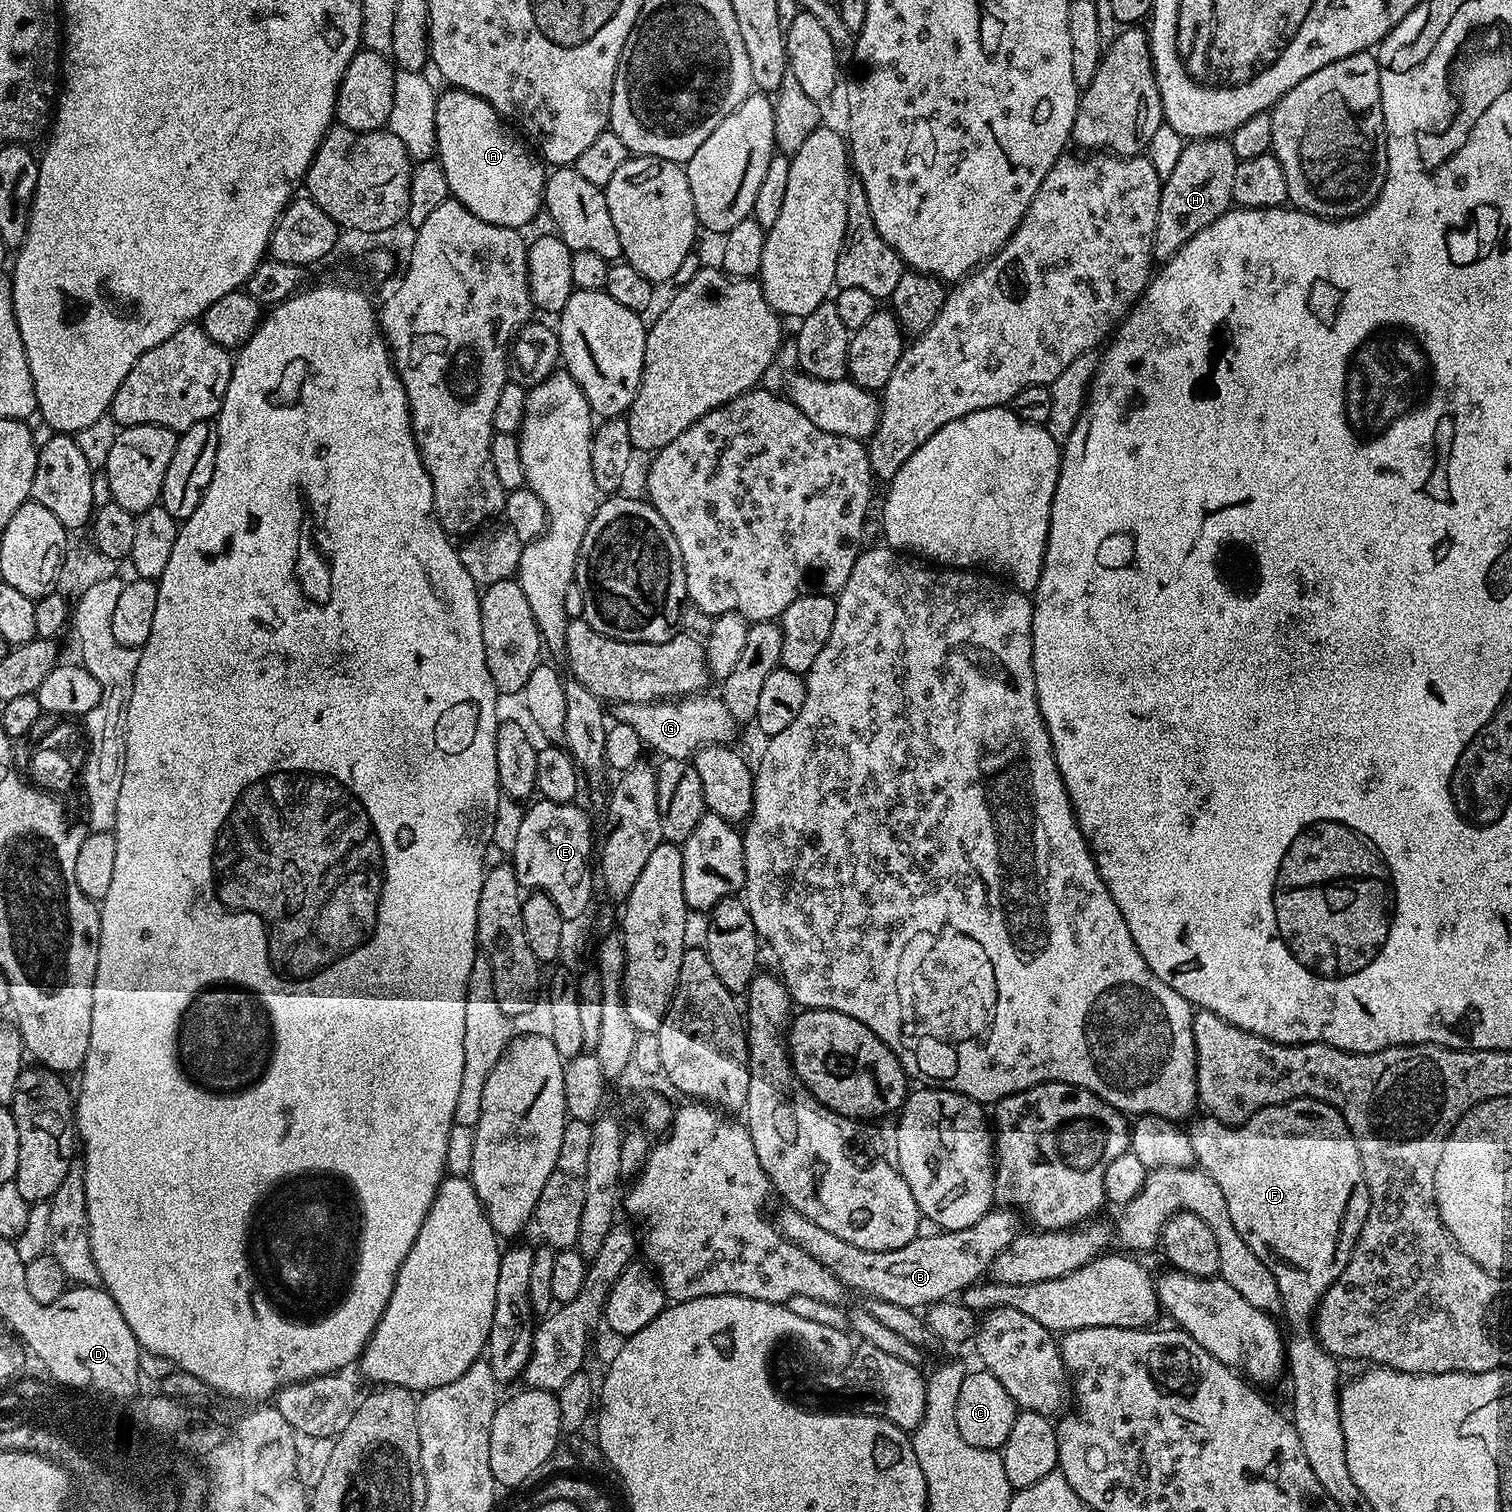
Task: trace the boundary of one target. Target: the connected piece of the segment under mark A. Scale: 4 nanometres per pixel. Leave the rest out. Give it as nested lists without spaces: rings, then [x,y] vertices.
[[[449,87],[444,91],[448,92],[441,91],[436,97],[436,151],[446,174],[451,199],[466,206],[466,210],[482,218],[482,222],[490,222],[494,226],[527,229],[527,224],[542,212],[545,165],[537,159],[533,149],[498,115],[494,106],[490,106],[490,102],[461,88]]]

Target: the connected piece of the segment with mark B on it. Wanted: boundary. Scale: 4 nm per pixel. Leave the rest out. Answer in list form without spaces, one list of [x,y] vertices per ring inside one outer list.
[[[780,1206],[776,1216],[774,1212],[774,1223],[787,1240],[794,1242],[794,1246],[806,1250],[806,1254],[810,1254],[810,1258],[814,1258],[814,1262],[822,1262],[822,1266],[826,1270],[830,1270],[830,1274],[834,1274],[834,1278],[843,1282],[845,1289],[852,1291],[853,1288],[854,1291],[861,1292],[862,1295],[868,1296],[867,1298],[872,1300],[894,1302],[894,1306],[920,1310],[939,1300],[955,1297],[965,1288],[977,1283],[983,1277],[980,1275],[983,1272],[985,1275],[991,1269],[994,1258],[998,1258],[998,1254],[1002,1254],[1002,1250],[1006,1250],[1006,1246],[1010,1246],[1012,1239],[1018,1235],[1015,1215],[1017,1216],[1017,1213],[1011,1207],[996,1206],[985,1216],[978,1218],[978,1222],[974,1222],[974,1226],[966,1226],[966,1230],[954,1230],[953,1232],[940,1230],[935,1233],[937,1236],[920,1234],[915,1240],[898,1250],[882,1250],[881,1252],[862,1250],[862,1246],[853,1246],[851,1242],[830,1234],[830,1230],[825,1230],[823,1226],[818,1226],[818,1222],[810,1222],[810,1218],[806,1218],[806,1214],[787,1206]]]

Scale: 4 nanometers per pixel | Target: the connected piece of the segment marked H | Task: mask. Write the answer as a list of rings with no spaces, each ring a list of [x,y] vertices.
[[[1205,138],[1185,143],[1174,171],[1163,177],[1160,185],[1160,205],[1156,236],[1152,239],[1152,254],[1157,261],[1166,262],[1198,230],[1206,230],[1223,212],[1233,207],[1232,187],[1238,163],[1231,143],[1224,138]]]

